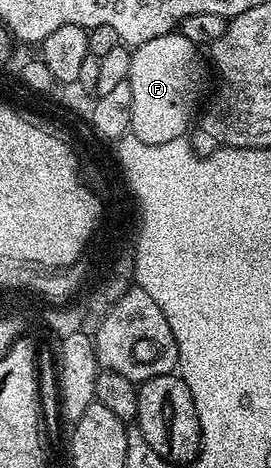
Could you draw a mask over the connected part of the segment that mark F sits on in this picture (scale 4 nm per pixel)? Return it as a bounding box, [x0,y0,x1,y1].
[127,31,207,145]

